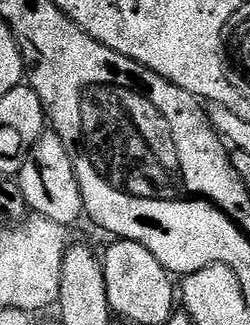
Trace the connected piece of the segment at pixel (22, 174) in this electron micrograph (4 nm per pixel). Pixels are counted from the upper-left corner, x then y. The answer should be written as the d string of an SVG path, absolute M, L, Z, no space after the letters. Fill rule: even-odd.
M45 131L26 155L18 174L24 204L37 217L45 217L54 223L72 227L84 213L82 191L78 187L78 175L74 163L66 151L66 143L58 135Z

